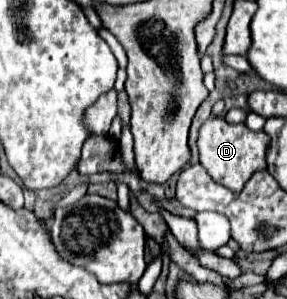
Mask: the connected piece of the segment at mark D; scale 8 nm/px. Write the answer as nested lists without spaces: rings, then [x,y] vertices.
[[[209,118],[199,130],[199,160],[213,180],[239,192],[253,172],[265,168],[265,150],[269,148],[269,136],[265,132],[253,132],[245,124],[229,124],[223,118]]]

